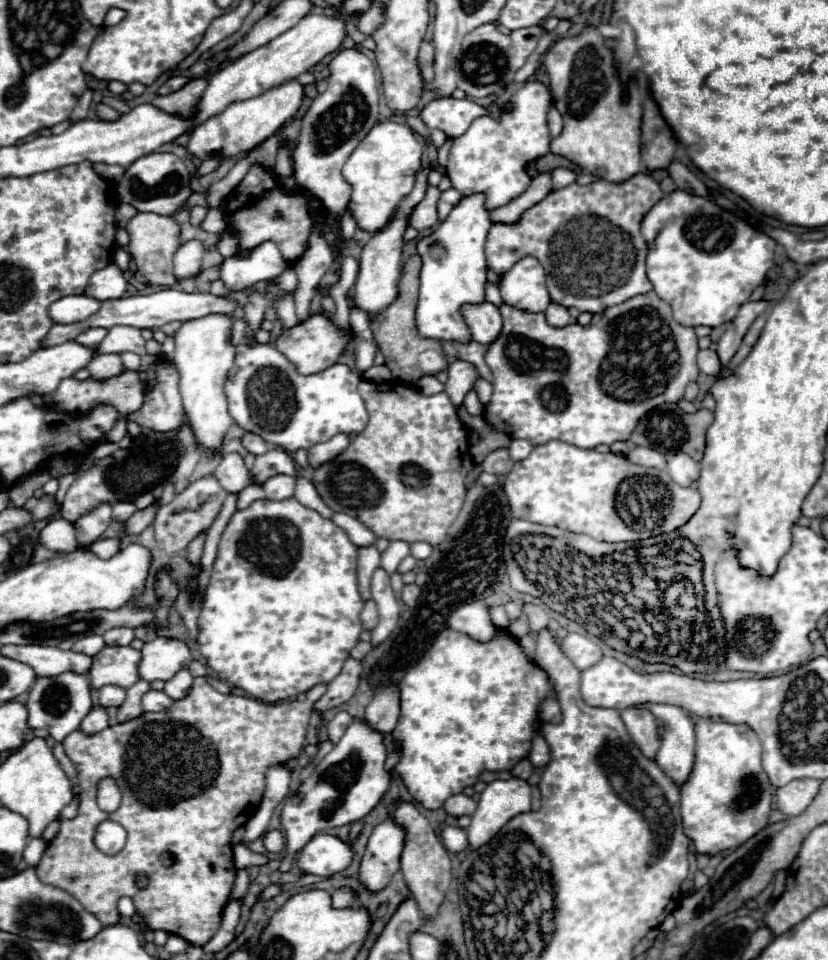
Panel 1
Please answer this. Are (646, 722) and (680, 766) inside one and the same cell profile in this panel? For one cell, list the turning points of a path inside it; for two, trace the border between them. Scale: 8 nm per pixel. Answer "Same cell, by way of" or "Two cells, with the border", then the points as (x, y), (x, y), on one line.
Two cells, with the border (644, 706), (645, 708), (649, 708), (649, 710), (657, 717), (658, 723), (660, 723), (661, 744), (659, 744), (659, 749), (656, 753), (654, 760)

